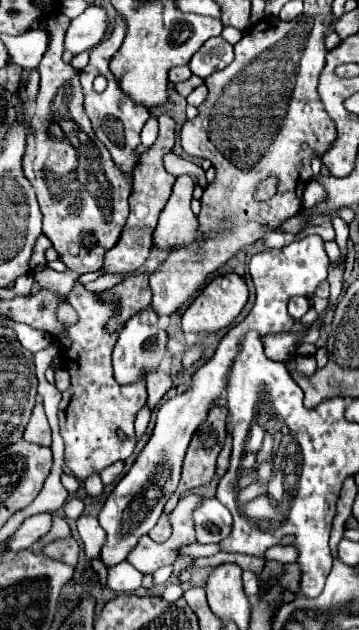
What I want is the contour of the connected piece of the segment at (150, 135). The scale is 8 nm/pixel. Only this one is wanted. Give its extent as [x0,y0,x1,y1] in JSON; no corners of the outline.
[141,117,157,147]

